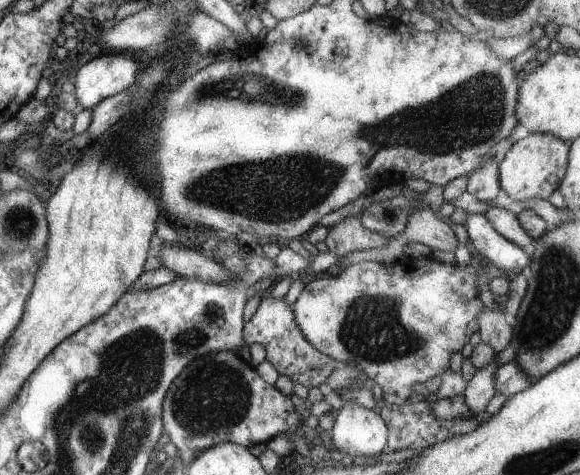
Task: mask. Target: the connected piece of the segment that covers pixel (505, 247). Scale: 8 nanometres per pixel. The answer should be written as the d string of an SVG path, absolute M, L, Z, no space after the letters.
M468 213L463 224L469 240L479 254L493 262L511 278L518 273L527 274L531 263L530 250L510 242L493 227L485 213Z

